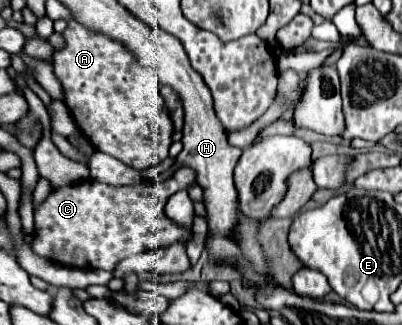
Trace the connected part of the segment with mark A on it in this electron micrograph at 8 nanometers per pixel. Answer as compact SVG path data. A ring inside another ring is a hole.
M77 20L69 22L63 38L65 48L55 50L53 68L65 90L65 106L81 134L97 152L109 154L131 168L147 170L161 164L173 144L173 120L155 76L137 64L127 46L89 30Z

